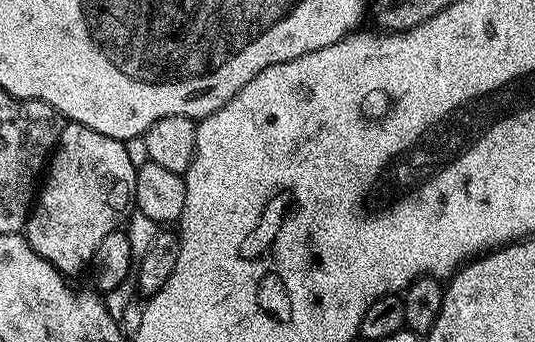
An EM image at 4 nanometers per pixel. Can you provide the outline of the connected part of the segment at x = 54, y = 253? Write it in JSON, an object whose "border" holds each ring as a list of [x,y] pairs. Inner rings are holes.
{"border":[[[65,124],[60,132],[60,139],[50,154],[46,165],[48,178],[43,178],[42,188],[38,193],[38,202],[31,212],[26,226],[28,246],[42,259],[54,265],[59,273],[71,275],[89,268],[92,256],[98,251],[102,239],[115,232],[120,216],[125,216],[124,208],[130,205],[136,187],[137,162],[132,162],[128,154],[129,146],[110,135],[102,135],[85,125]]]}

